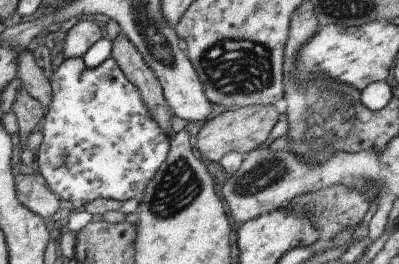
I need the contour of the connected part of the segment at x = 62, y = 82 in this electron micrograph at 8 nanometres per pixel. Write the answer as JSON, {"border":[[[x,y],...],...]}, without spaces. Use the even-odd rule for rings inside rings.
{"border":[[[83,57],[65,59],[51,76],[50,85],[52,103],[44,116],[40,130],[42,143],[37,152],[39,172],[49,188],[79,208],[97,198],[129,200],[141,195],[165,162],[171,137],[152,119],[139,89],[123,74],[113,57],[91,68],[87,67]]]}

